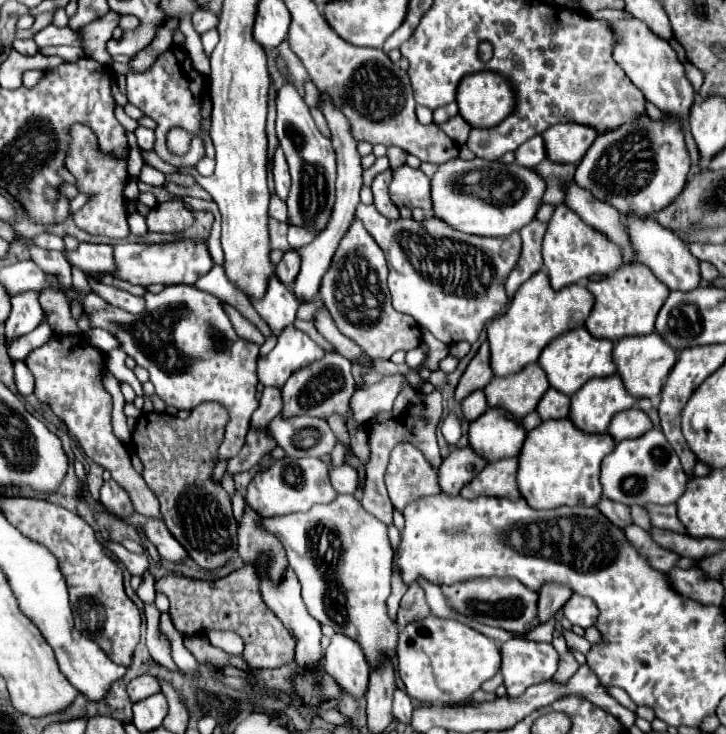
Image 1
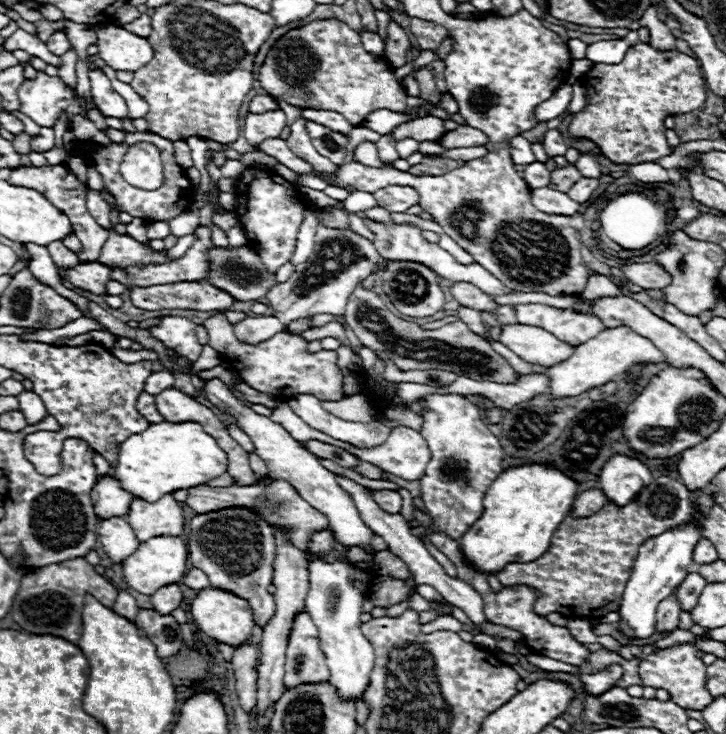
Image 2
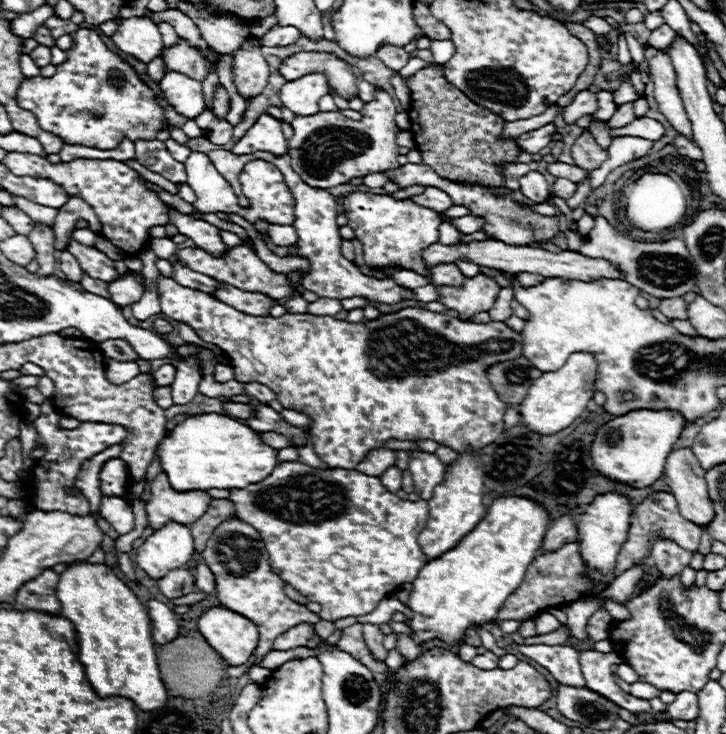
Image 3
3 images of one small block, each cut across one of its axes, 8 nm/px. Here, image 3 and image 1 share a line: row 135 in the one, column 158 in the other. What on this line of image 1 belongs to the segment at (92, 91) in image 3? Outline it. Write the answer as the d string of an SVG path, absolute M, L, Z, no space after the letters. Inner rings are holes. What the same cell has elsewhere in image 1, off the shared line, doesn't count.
M172 46L166 52L158 54L158 58L152 62L152 66L148 70L126 72L126 82L128 82L128 88L126 88L128 102L134 104L136 108L140 108L146 116L150 116L156 122L154 152L164 162L168 162L176 168L196 166L206 156L204 136L202 136L202 104L204 104L204 98L208 94L208 78L194 68L190 56L182 48ZM176 64L180 64L180 76L176 76ZM176 126L182 126L194 134L192 148L186 156L172 156L166 148L166 132Z

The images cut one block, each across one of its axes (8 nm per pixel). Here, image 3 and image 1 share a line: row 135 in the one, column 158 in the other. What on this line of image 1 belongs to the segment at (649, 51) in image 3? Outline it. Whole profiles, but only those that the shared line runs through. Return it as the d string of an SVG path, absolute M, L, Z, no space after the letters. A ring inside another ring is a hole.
M150 674L138 676L128 684L128 696L130 696L132 702L148 698L148 696L152 696L156 692L160 692L160 682L158 682L158 678L154 678Z

